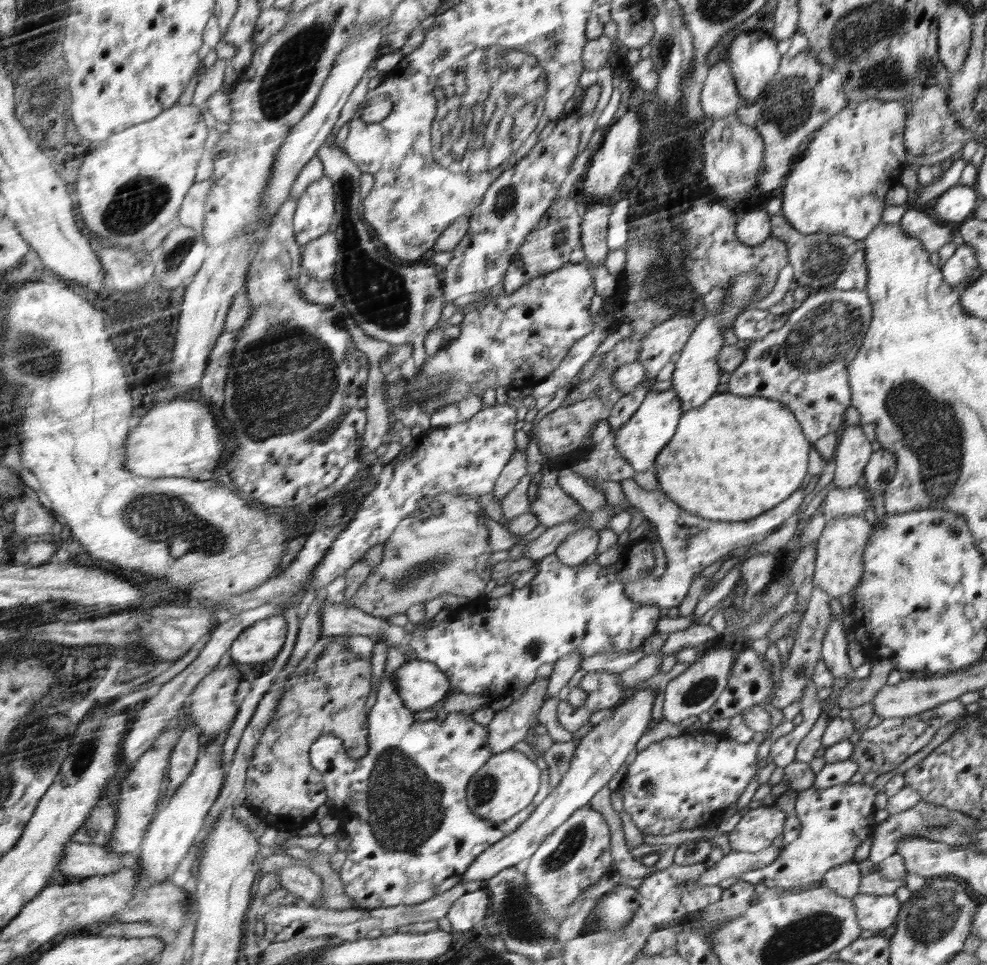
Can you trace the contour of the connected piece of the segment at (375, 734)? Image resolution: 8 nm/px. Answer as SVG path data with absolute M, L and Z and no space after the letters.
M394 673L382 679L382 683L380 683L380 688L377 692L376 702L372 706L371 714L369 715L371 732L367 736L368 750L366 755L358 760L354 760L348 756L346 748L344 748L343 740L330 733L319 736L314 744L312 744L310 750L311 764L322 773L323 783L326 785L327 799L332 800L332 809L329 815L340 820L340 831L350 837L351 840L339 876L343 882L345 893L353 900L353 906L356 904L356 908L374 909L391 907L392 905L420 904L425 900L431 899L433 896L450 891L452 887L462 882L464 871L475 862L480 854L483 854L487 848L494 846L495 843L498 843L501 839L511 834L511 832L523 826L523 823L527 822L529 816L535 812L536 804L546 799L547 794L550 794L552 790L549 785L548 765L537 752L536 764L538 764L538 768L540 768L540 772L542 772L542 782L540 782L540 796L536 796L536 802L532 802L529 807L524 808L518 814L511 816L510 819L504 820L504 822L501 823L497 823L496 821L492 822L480 815L474 814L468 809L468 806L466 806L467 784L470 782L471 776L475 772L478 772L491 756L495 755L495 752L489 747L489 732L487 728L476 722L471 715L460 711L447 713L447 717L444 721L437 720L436 718L427 721L415 720L415 711L409 709L407 705L403 703L393 674Z

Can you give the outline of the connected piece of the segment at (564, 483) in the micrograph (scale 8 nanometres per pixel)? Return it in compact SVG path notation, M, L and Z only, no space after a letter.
M564 465L558 470L559 487L568 493L568 496L575 497L584 511L592 513L608 505L604 493L596 488L591 481L571 471L569 465Z

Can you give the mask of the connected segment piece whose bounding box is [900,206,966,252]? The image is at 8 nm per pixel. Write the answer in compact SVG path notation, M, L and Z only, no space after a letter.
M908 206L902 218L901 227L905 234L918 237L928 252L937 252L946 243L954 243L956 248L966 246L955 224L944 224L927 213Z

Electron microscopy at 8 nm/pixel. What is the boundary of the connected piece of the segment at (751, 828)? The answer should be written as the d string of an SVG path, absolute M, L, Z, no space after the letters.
M777 805L750 809L728 834L732 851L755 853L771 846L784 830L786 813Z

